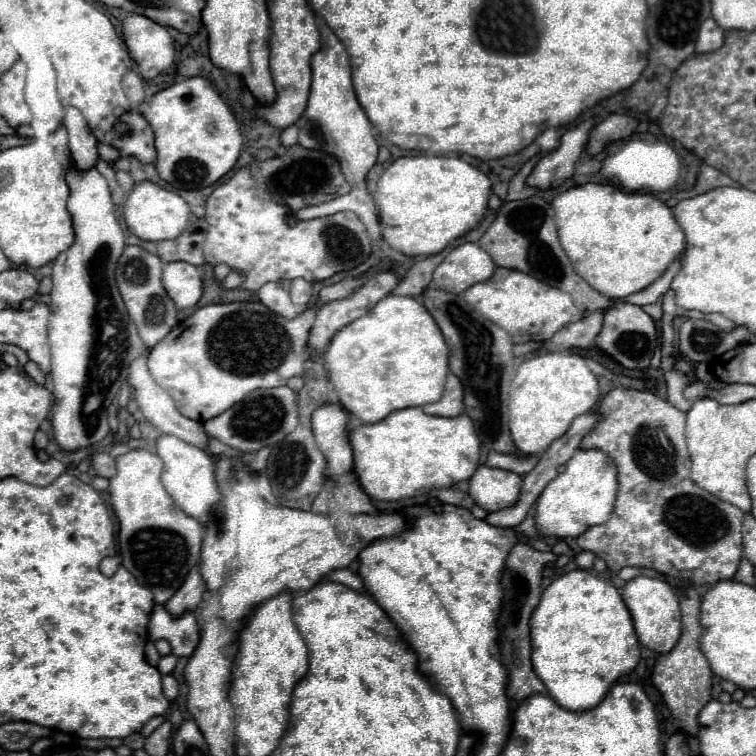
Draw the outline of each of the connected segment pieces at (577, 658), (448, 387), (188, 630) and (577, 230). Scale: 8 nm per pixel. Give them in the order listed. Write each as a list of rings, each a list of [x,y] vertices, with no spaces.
[[[571,570],[553,580],[541,594],[541,602],[529,620],[531,628],[531,662],[537,676],[547,686],[551,698],[567,710],[595,708],[611,688],[611,684],[631,672],[639,662],[639,640],[633,630],[633,620],[619,590],[587,570]]]
[[[449,374],[447,384],[445,384],[445,394],[441,400],[423,406],[423,410],[427,414],[433,416],[459,416],[463,412],[463,388],[461,388],[461,380],[457,380],[457,376]]]
[[[155,604],[149,620],[149,640],[165,638],[175,656],[191,656],[199,644],[199,626],[193,612],[173,616],[165,606]]]
[[[587,182],[587,184],[583,184],[583,186],[573,186],[573,188],[569,188],[569,190],[565,190],[565,192],[557,194],[557,196],[553,198],[547,209],[545,220],[539,230],[538,238],[549,246],[555,256],[557,256],[557,248],[561,248],[561,250],[569,256],[569,260],[571,260],[575,272],[577,272],[587,284],[591,284],[597,292],[601,292],[601,294],[607,296],[607,298],[625,298],[625,296],[629,296],[629,294],[635,294],[635,292],[647,288],[649,284],[653,284],[653,282],[667,270],[667,266],[675,260],[675,256],[685,250],[685,234],[683,234],[681,226],[677,224],[677,220],[675,220],[675,216],[673,216],[673,210],[671,210],[667,204],[663,204],[659,198],[655,198],[655,196],[651,196],[651,194],[629,194],[629,192],[623,192],[621,188],[615,188],[615,186],[609,186],[609,184],[593,184],[593,182]]]

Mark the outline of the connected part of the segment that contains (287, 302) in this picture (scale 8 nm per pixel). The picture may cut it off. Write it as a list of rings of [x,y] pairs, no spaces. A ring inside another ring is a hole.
[[[269,282],[263,284],[259,290],[259,300],[273,312],[285,316],[285,318],[295,318],[299,314],[299,308],[291,302],[289,292],[281,282]]]

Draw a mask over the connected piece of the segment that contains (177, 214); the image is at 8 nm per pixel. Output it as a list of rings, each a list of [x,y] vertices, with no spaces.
[[[141,182],[127,198],[125,202],[125,222],[129,230],[147,242],[159,242],[159,240],[171,240],[177,238],[189,224],[189,204],[175,192],[169,192],[153,182]]]

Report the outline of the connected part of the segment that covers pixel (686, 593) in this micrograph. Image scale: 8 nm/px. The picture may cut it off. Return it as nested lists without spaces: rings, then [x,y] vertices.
[[[691,586],[681,590],[679,604],[681,604],[681,622],[683,622],[681,638],[679,638],[677,646],[671,652],[661,654],[657,658],[651,680],[653,680],[655,688],[661,692],[667,708],[671,710],[671,714],[681,722],[681,728],[689,736],[697,736],[697,732],[699,732],[697,714],[711,700],[711,676],[713,674],[711,674],[709,662],[705,660],[705,656],[703,656],[703,652],[699,648],[699,638],[701,638],[703,630],[701,630],[701,624],[699,624],[701,598],[699,598],[697,590],[691,588]]]

